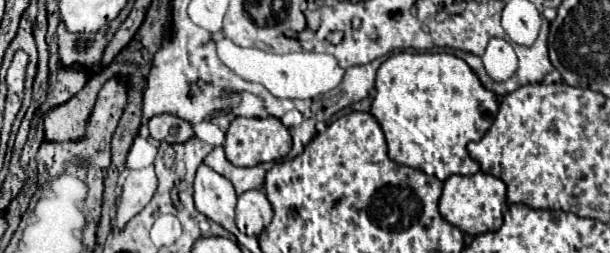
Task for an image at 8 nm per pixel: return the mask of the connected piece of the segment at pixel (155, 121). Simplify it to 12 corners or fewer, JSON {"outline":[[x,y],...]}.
{"outline":[[176,115],[152,117],[148,127],[156,141],[186,143],[192,125]]}

